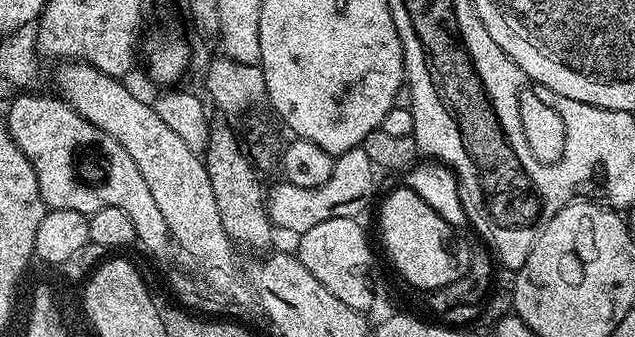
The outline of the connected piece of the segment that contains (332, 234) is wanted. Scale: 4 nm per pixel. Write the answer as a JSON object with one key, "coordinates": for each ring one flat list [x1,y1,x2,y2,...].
{"coordinates":[[335,218,314,224,310,232,299,235,298,257,323,286,330,288,342,304,361,312,368,312,374,295,372,289,372,246,368,234,355,218]]}

